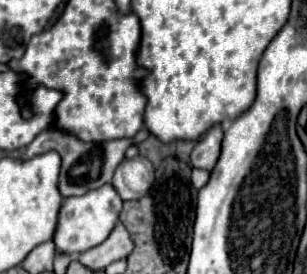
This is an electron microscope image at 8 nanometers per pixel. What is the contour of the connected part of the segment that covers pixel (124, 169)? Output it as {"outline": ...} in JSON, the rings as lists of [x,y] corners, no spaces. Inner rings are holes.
{"outline":[[[136,156],[132,160],[124,160],[124,162],[120,162],[120,166],[116,170],[122,172],[126,186],[140,194],[146,194],[154,182],[154,166],[146,156]]]}

